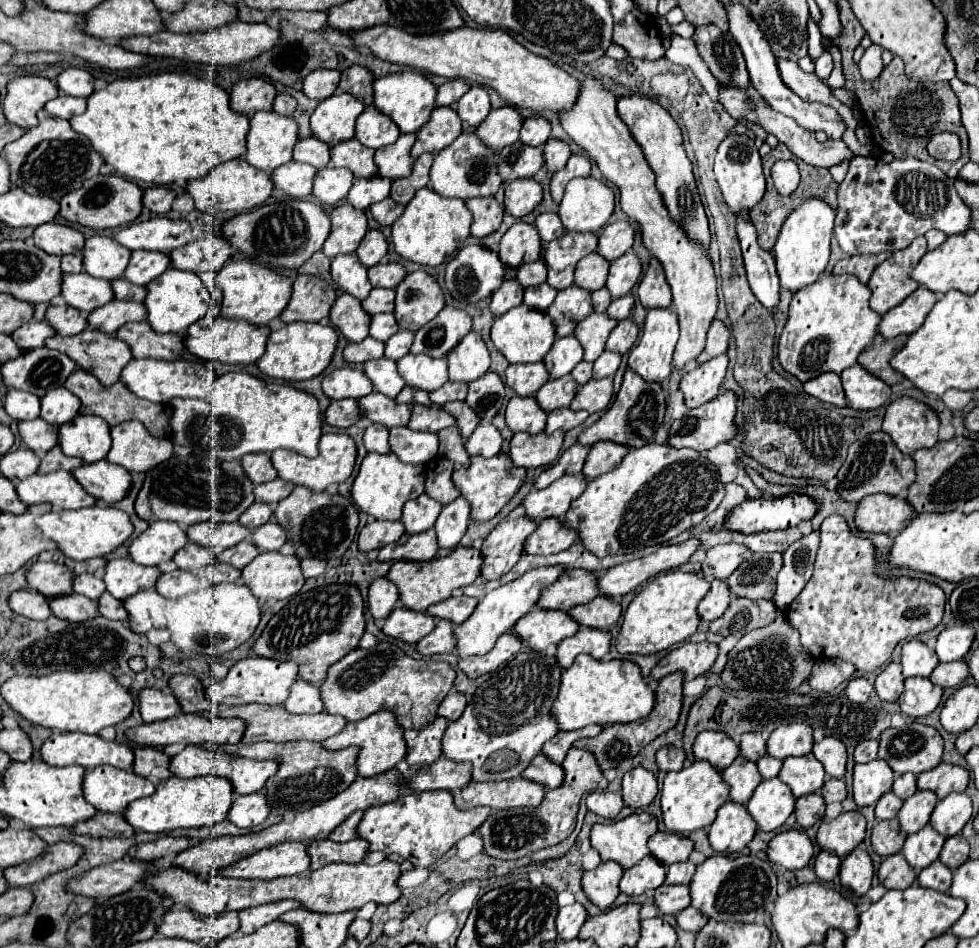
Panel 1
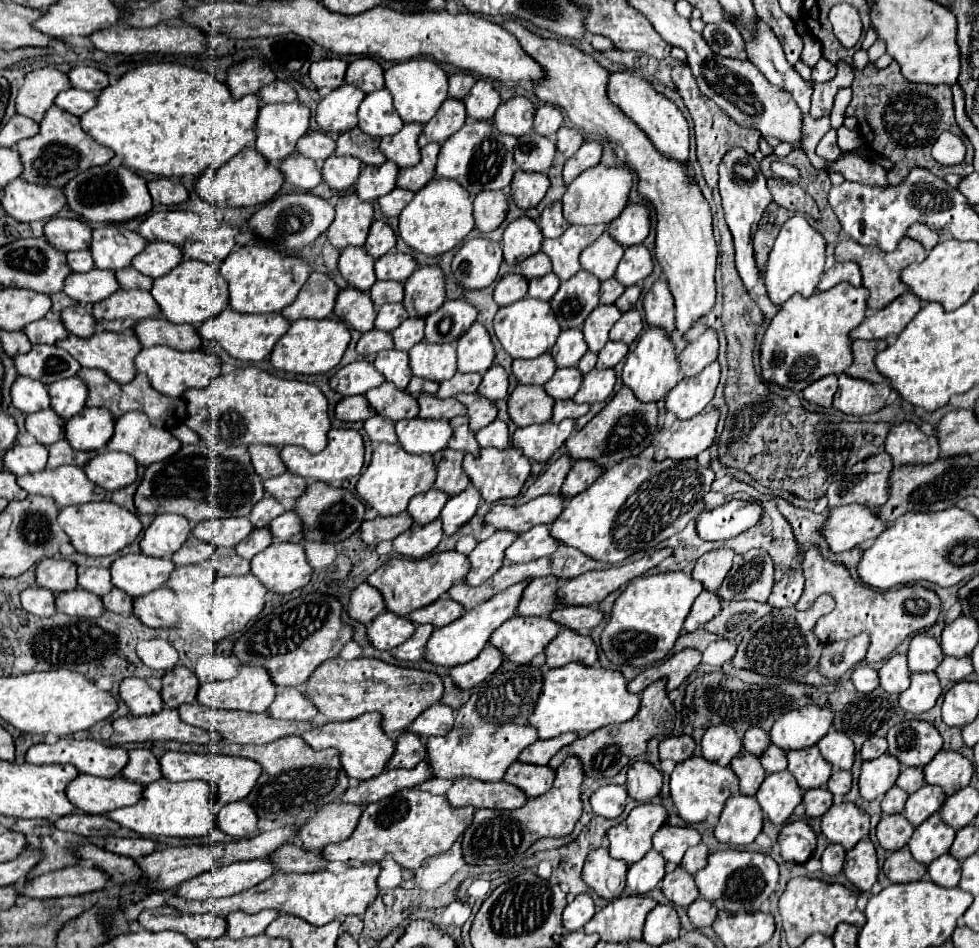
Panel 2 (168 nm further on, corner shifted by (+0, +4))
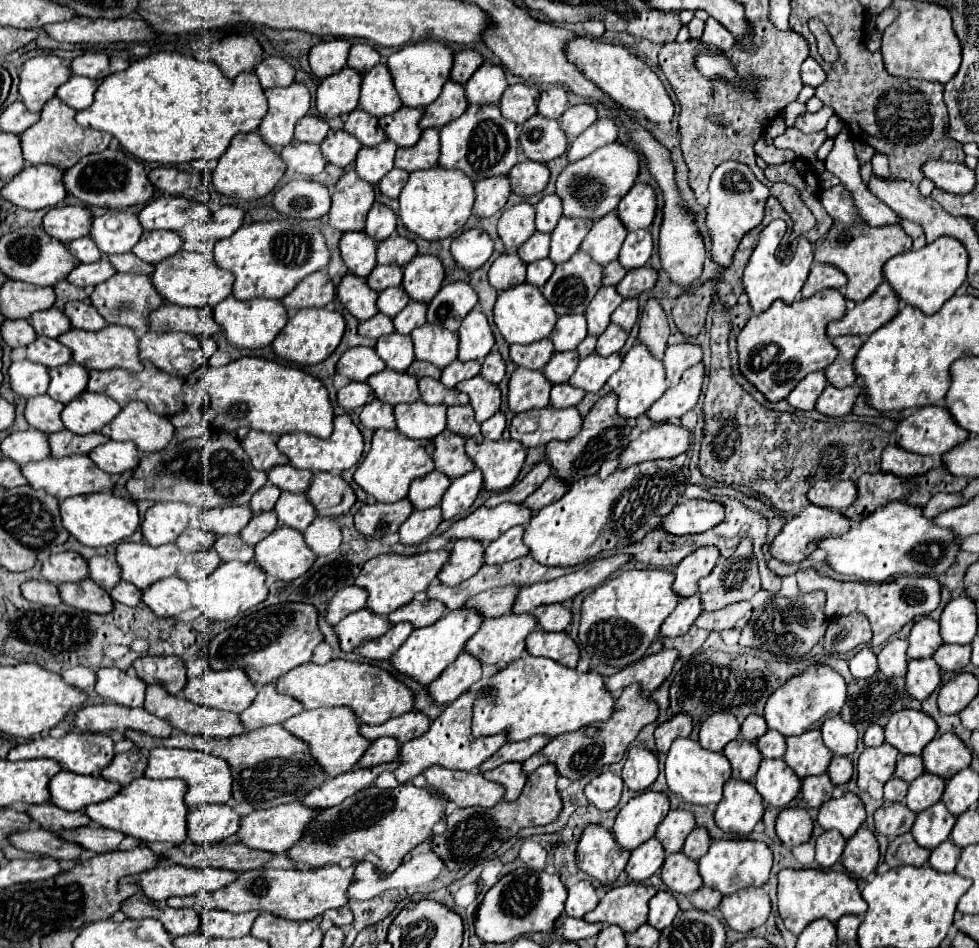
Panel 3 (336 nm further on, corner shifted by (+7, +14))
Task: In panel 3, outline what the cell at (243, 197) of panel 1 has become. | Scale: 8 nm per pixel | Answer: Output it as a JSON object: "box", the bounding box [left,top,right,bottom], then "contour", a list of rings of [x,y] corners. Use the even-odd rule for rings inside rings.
{"box":[213,132,287,200],"contour":[[[249,132],[247,136],[235,136],[235,140],[231,140],[231,148],[227,148],[227,152],[219,158],[219,164],[213,172],[213,184],[217,192],[225,196],[255,200],[267,196],[277,186],[285,174],[285,168],[287,166],[283,164],[281,156],[261,140],[259,132]]]}

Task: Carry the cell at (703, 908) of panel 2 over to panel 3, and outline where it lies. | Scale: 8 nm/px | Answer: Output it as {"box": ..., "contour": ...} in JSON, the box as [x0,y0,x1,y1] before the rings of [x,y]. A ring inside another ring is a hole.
{"box":[691,888,721,912],"contour":[[[699,888],[693,896],[691,896],[691,902],[693,902],[693,906],[695,908],[703,908],[703,910],[707,910],[707,912],[711,912],[711,910],[715,910],[717,906],[719,906],[719,902],[721,902],[721,892],[719,890],[713,890],[713,888]]]}

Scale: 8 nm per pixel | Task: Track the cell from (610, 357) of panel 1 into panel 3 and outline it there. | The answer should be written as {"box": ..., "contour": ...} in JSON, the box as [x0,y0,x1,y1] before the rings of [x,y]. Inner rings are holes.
{"box":[595,324,627,356],"contour":[[[609,324],[607,330],[599,336],[595,352],[601,356],[611,356],[613,352],[619,352],[625,346],[625,340],[627,340],[627,332],[617,324]]]}

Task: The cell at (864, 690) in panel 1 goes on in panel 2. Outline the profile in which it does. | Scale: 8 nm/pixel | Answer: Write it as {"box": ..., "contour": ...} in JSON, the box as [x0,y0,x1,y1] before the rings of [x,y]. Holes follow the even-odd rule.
{"box":[852,666,878,692],"contour":[[[858,666],[854,672],[852,672],[852,682],[856,686],[858,692],[872,692],[874,688],[878,688],[878,672],[870,666]]]}

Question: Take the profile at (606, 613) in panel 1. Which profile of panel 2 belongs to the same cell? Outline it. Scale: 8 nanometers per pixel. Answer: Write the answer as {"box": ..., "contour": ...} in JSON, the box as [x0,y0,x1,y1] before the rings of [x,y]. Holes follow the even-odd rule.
{"box":[550,604,604,632],"contour":[[[598,604],[594,606],[562,606],[550,614],[552,620],[560,622],[564,628],[576,632],[590,632],[604,620],[604,612],[600,612]]]}

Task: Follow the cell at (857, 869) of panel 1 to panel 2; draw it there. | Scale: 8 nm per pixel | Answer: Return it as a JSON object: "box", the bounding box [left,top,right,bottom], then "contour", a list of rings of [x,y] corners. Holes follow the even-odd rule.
{"box":[842,838,878,890],"contour":[[[864,838],[852,850],[846,852],[846,862],[842,868],[844,876],[860,890],[870,890],[878,878],[878,862],[874,844]]]}

